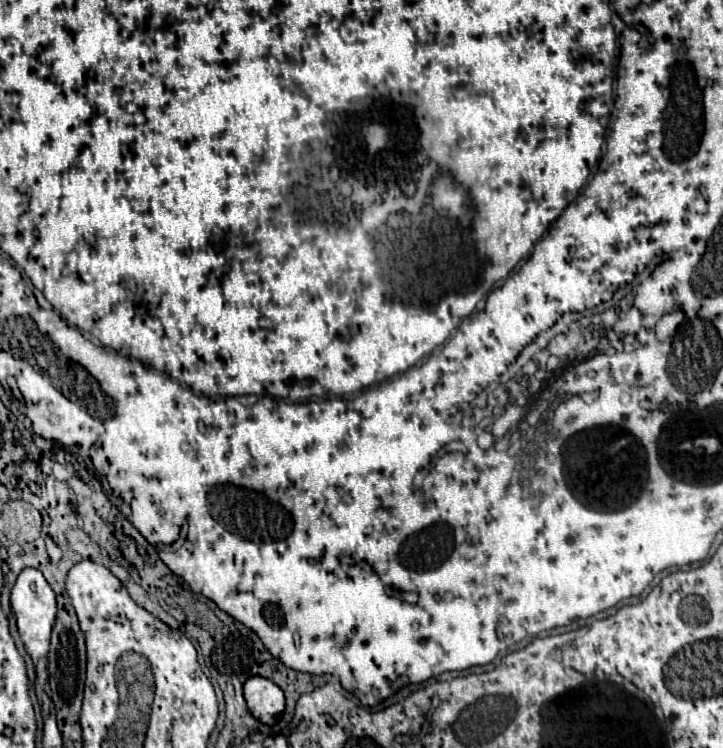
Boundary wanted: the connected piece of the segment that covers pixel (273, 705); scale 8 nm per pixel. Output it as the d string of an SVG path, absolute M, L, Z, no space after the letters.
M251 677L245 681L243 689L249 713L265 725L275 725L285 711L285 697L279 685L265 677Z

